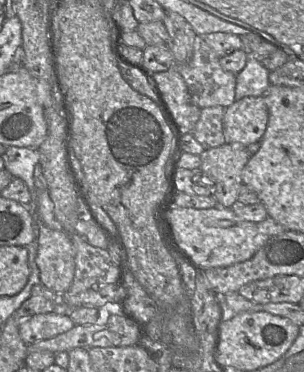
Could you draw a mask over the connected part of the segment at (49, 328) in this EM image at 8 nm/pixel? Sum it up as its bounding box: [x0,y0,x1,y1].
[19,313,74,345]

